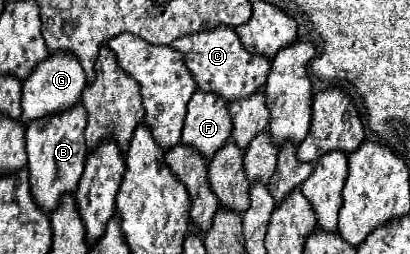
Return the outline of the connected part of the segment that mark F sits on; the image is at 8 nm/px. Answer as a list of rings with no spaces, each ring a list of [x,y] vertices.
[[[196,91],[188,103],[182,129],[182,145],[194,147],[202,157],[210,159],[226,141],[230,141],[232,121],[228,105],[214,93]]]

